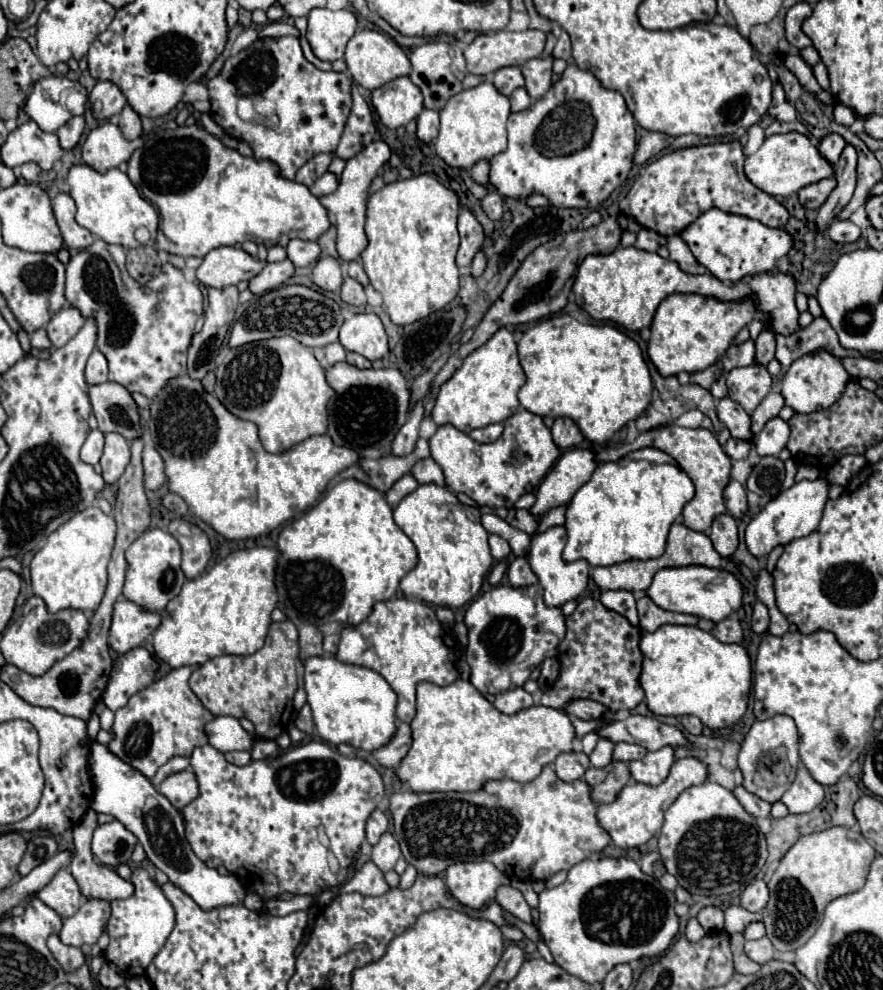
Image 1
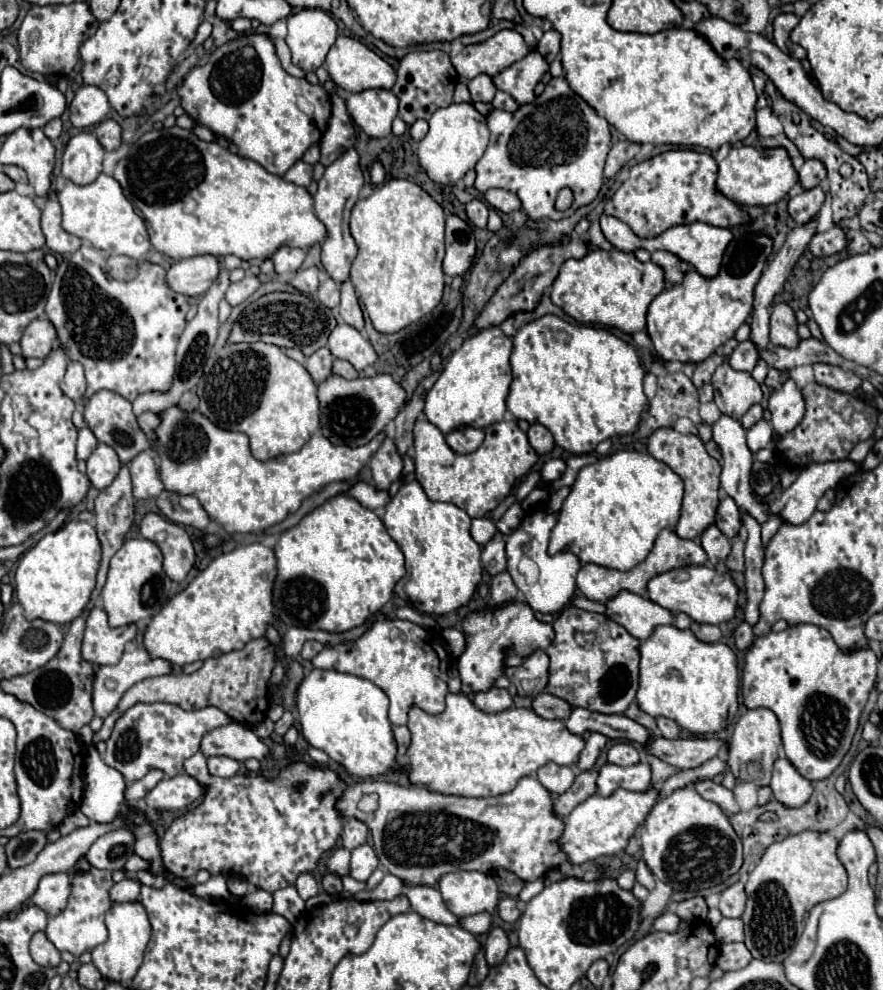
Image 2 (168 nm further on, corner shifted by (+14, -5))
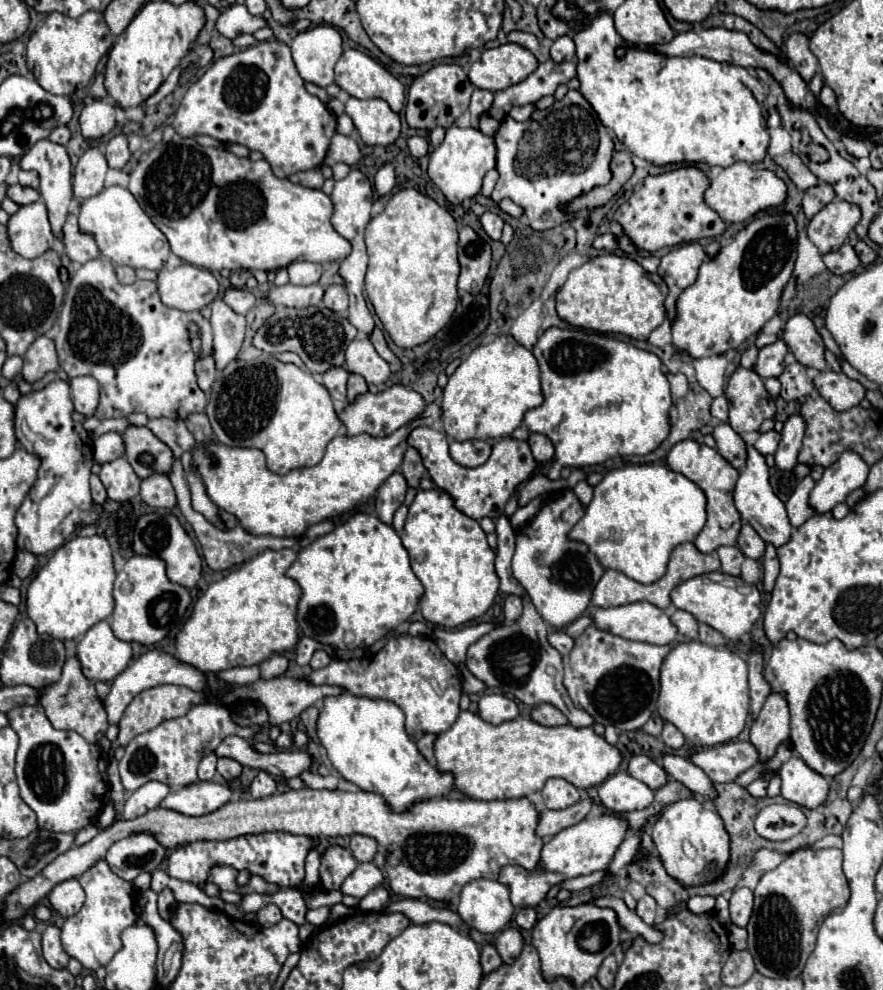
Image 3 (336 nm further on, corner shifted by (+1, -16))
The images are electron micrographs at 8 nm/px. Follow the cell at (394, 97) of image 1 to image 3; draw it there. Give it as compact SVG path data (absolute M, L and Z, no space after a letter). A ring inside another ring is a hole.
M350 98L346 102L346 114L354 120L364 144L388 146L400 136L400 116L384 100Z

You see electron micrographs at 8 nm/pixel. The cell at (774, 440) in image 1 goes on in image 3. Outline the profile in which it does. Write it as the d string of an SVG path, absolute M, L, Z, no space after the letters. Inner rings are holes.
M770 430L770 432L766 432L766 434L760 434L760 438L758 438L758 442L754 444L754 448L756 448L760 454L768 456L768 454L774 454L774 452L776 452L778 442L780 442L780 434L778 434L776 430Z

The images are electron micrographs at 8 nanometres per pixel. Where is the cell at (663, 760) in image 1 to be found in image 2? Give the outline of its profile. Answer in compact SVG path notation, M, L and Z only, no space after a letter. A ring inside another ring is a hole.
M605 763L599 769L597 777L597 793L603 797L609 797L615 789L627 789L627 791L645 791L651 781L651 769L645 763L631 765L631 767L619 767L613 763Z

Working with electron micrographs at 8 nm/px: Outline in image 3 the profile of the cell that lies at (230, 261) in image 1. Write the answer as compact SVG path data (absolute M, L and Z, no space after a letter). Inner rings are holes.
M182 264L176 270L160 270L158 292L166 306L178 310L200 310L212 304L220 284L210 270Z

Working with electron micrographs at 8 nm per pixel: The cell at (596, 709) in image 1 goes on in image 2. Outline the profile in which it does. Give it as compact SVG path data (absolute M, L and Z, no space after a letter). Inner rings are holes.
M539 693L533 699L533 711L543 719L567 719L569 717L569 703L553 697L549 693Z

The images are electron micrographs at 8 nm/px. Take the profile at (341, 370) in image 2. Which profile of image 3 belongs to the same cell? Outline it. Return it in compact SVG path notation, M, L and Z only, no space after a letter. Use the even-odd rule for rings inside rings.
M350 374L350 378L348 378L348 400L352 402L354 396L364 394L364 392L368 392L366 380L360 374Z

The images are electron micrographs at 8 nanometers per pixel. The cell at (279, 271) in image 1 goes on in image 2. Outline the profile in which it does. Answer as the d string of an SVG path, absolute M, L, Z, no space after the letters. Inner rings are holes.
M245 275L241 281L229 285L229 289L225 293L225 299L235 307L235 305L243 303L245 299L249 299L259 285L261 285L261 281L255 275Z

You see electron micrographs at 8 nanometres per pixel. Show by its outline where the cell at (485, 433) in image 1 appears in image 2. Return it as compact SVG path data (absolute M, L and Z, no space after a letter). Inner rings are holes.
M463 427L463 429L449 433L445 439L447 439L447 445L455 453L459 453L459 455L473 453L483 443L483 431L475 429L475 427Z

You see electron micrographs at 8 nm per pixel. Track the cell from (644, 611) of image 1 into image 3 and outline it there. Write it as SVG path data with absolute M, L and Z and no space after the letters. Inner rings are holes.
M650 602L598 608L592 612L592 620L600 630L656 646L672 644L678 636L678 628L670 620L670 616Z

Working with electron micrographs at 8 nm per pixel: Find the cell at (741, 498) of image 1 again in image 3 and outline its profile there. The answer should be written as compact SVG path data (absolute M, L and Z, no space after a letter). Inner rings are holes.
M744 524L742 530L740 530L740 534L738 534L738 542L736 542L736 546L738 546L748 558L758 560L758 558L764 554L764 546L766 546L766 542L754 532L754 528L752 528L750 524Z

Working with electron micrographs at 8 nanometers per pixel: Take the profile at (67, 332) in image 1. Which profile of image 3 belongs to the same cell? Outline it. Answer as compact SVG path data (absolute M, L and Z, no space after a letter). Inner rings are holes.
M38 336L38 340L34 340L34 344L24 354L24 368L22 368L24 380L32 384L40 380L46 372L56 372L56 370L58 370L58 356L54 340Z

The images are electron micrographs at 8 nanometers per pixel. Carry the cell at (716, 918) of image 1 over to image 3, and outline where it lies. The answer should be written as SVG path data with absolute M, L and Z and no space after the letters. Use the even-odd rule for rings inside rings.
M694 896L688 900L688 910L694 914L702 914L702 912L714 912L714 904L716 900L712 896Z

